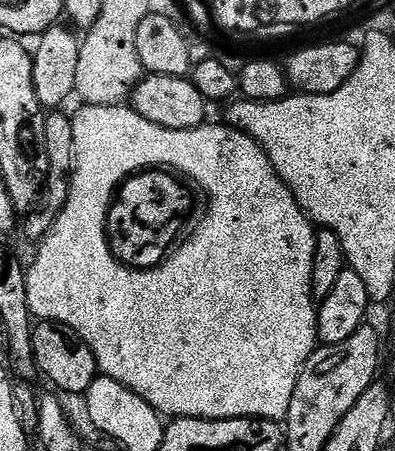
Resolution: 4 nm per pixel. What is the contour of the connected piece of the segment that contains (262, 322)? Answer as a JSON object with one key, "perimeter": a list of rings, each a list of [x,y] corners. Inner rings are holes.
{"perimeter":[[[83,104],[80,109],[79,113],[71,116],[75,167],[71,170],[69,198],[59,217],[51,221],[51,229],[42,237],[40,244],[43,245],[40,246],[35,261],[26,269],[29,310],[32,317],[36,321],[52,320],[70,326],[82,338],[85,346],[93,350],[93,358],[97,358],[97,366],[102,375],[113,378],[113,382],[121,382],[121,386],[129,386],[133,394],[141,394],[141,398],[145,398],[149,406],[162,412],[164,417],[192,416],[202,420],[242,420],[244,416],[253,416],[256,420],[286,421],[289,402],[293,402],[293,390],[297,390],[301,370],[319,344],[317,301],[313,294],[313,258],[317,228],[311,217],[303,211],[287,183],[279,178],[277,170],[273,170],[273,162],[269,162],[265,150],[261,150],[258,142],[236,128],[228,128],[226,123],[208,122],[193,130],[165,130],[165,126],[157,126],[141,118],[141,114],[137,114],[130,106]],[[149,162],[175,164],[183,170],[183,250],[177,252],[165,266],[155,272],[133,274],[123,270],[109,256],[103,242],[103,214],[109,190],[113,188],[117,178]]]}

